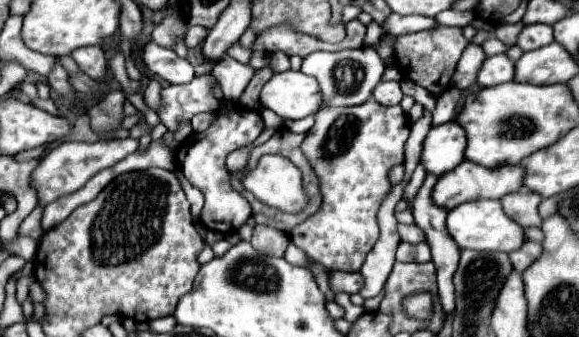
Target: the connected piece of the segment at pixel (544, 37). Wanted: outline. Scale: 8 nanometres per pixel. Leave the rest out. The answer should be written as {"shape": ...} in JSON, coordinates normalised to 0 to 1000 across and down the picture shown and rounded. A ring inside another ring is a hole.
{"shape":[[[926,68],[926,74],[905,74],[898,110],[895,110],[895,134],[905,151],[922,151],[933,145],[940,134],[950,134],[957,122],[953,110],[953,80],[940,74],[940,68]]]}

